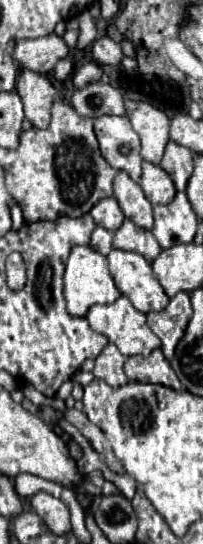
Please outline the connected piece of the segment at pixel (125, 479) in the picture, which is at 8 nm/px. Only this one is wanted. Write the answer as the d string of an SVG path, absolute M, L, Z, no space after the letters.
M104 464L100 466L100 470L102 470L104 478L106 478L106 480L112 480L112 482L118 486L118 490L120 490L128 500L134 496L134 482L130 480L128 474L122 474L122 476L120 476L120 474L114 474L114 472L110 472Z

